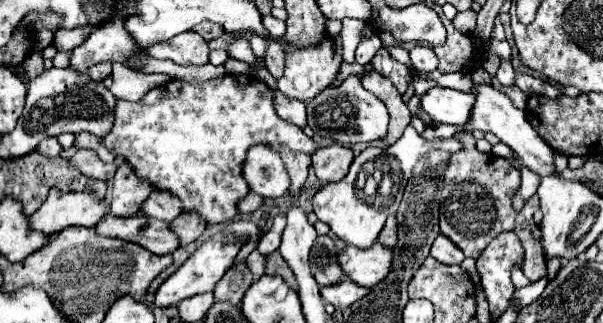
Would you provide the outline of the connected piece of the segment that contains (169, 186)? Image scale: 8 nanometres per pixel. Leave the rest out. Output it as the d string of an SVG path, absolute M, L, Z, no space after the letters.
M224 75L204 83L170 79L168 83L150 89L140 101L118 99L114 109L114 127L100 139L112 155L126 159L140 181L148 181L154 189L178 197L182 213L196 211L208 225L226 223L238 215L238 203L250 191L242 169L252 145L262 143L274 151L286 147L294 153L306 155L314 155L318 149L318 143L306 137L300 127L284 121L276 113L272 89L264 81L248 75Z

